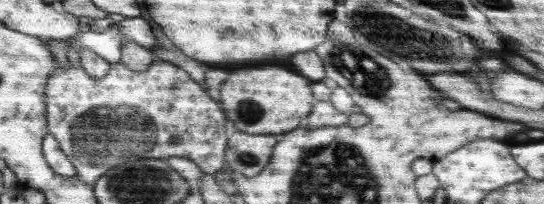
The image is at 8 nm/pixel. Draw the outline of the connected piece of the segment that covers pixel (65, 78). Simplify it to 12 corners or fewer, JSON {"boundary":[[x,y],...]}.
{"boundary":[[170,62],[57,64],[48,133],[89,187],[135,158],[226,162],[221,104]]}

